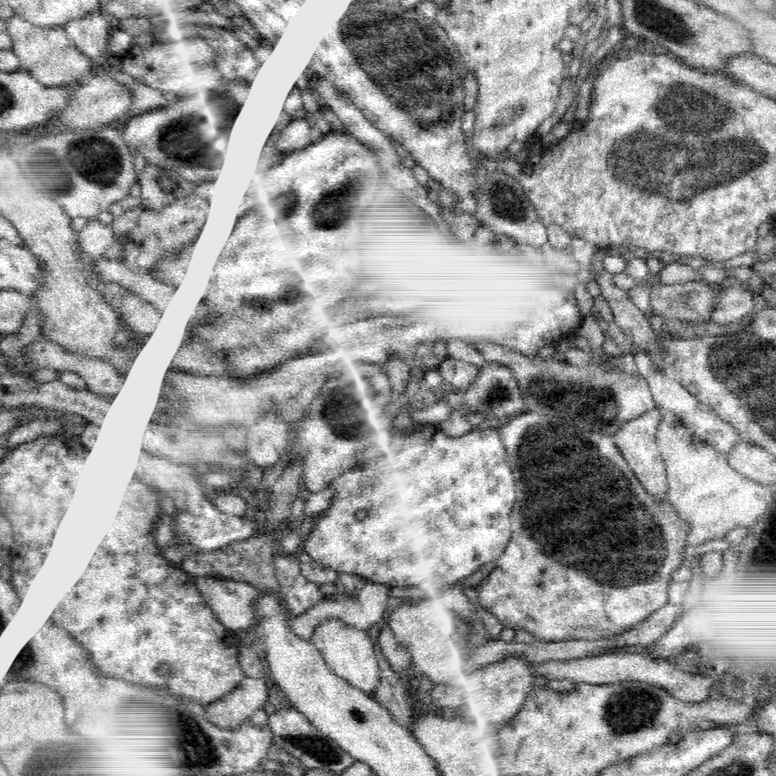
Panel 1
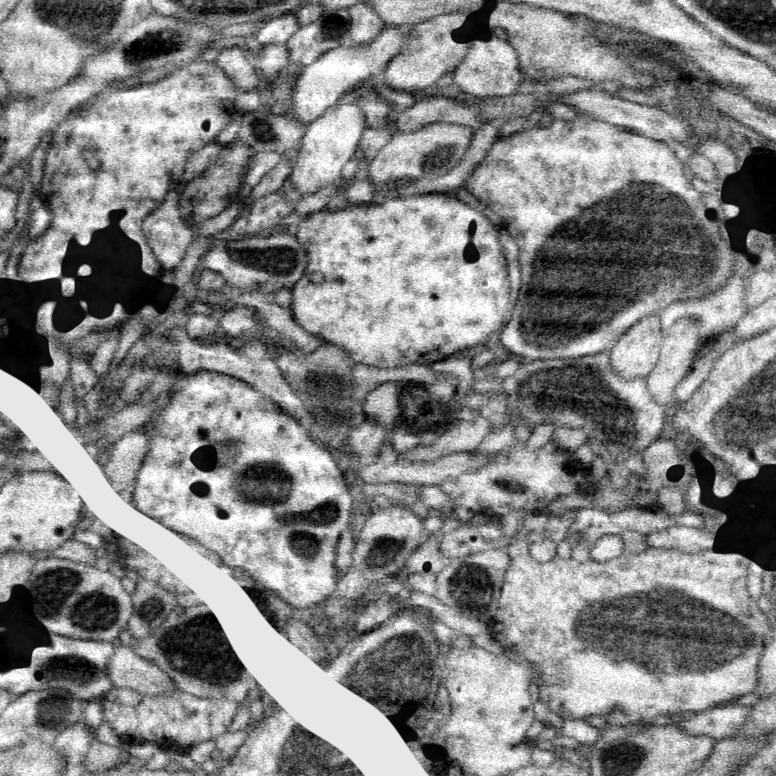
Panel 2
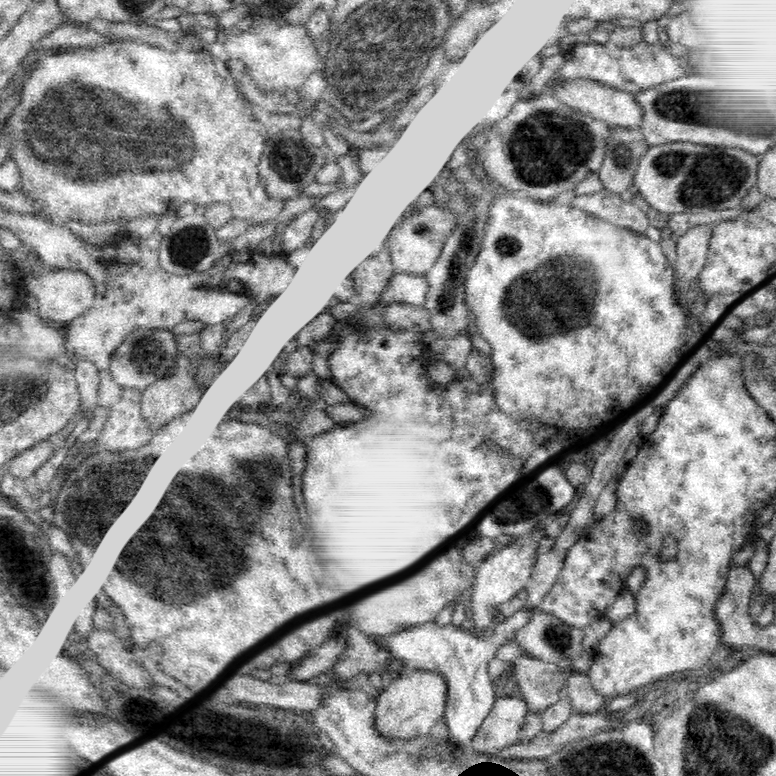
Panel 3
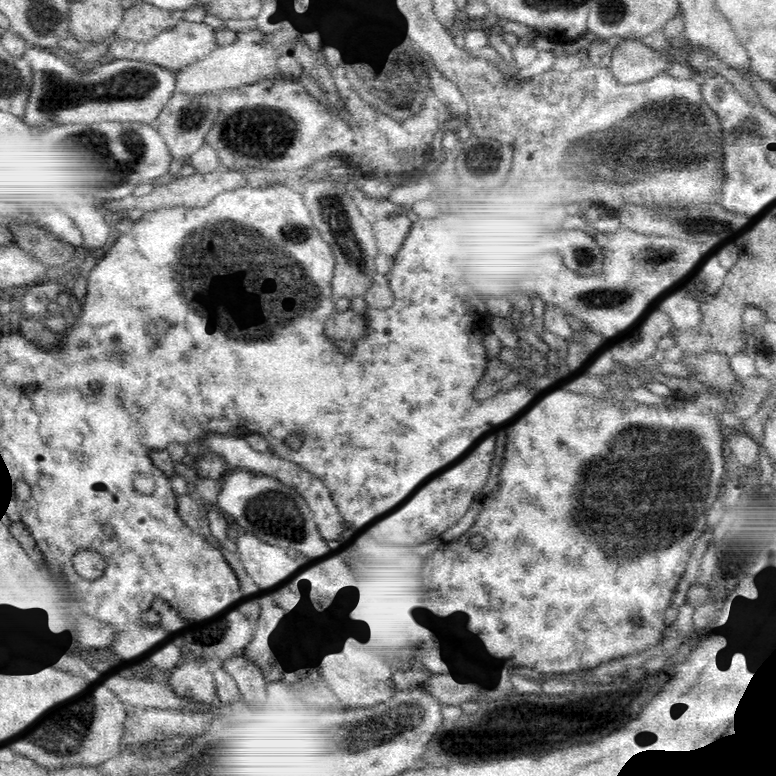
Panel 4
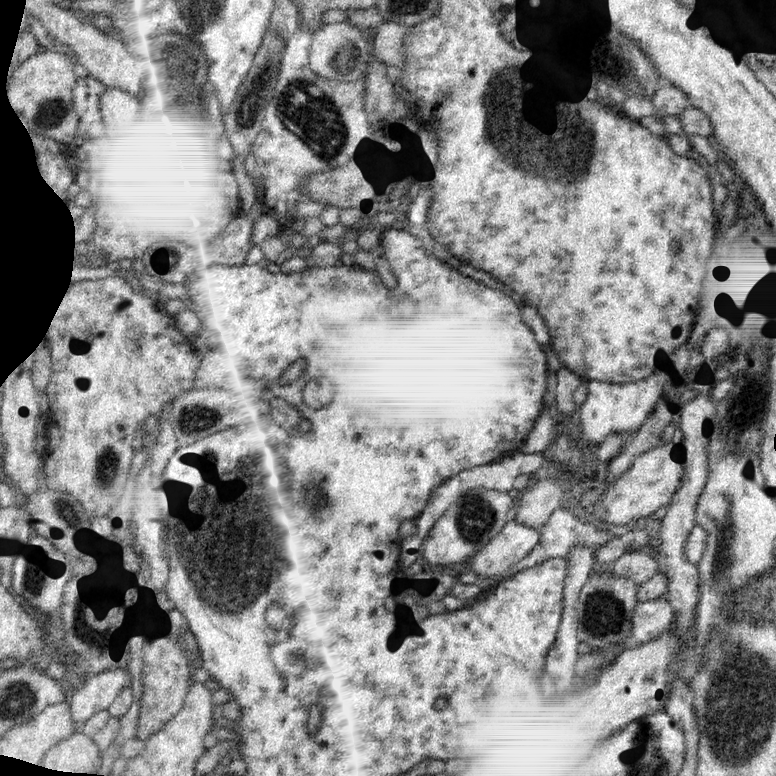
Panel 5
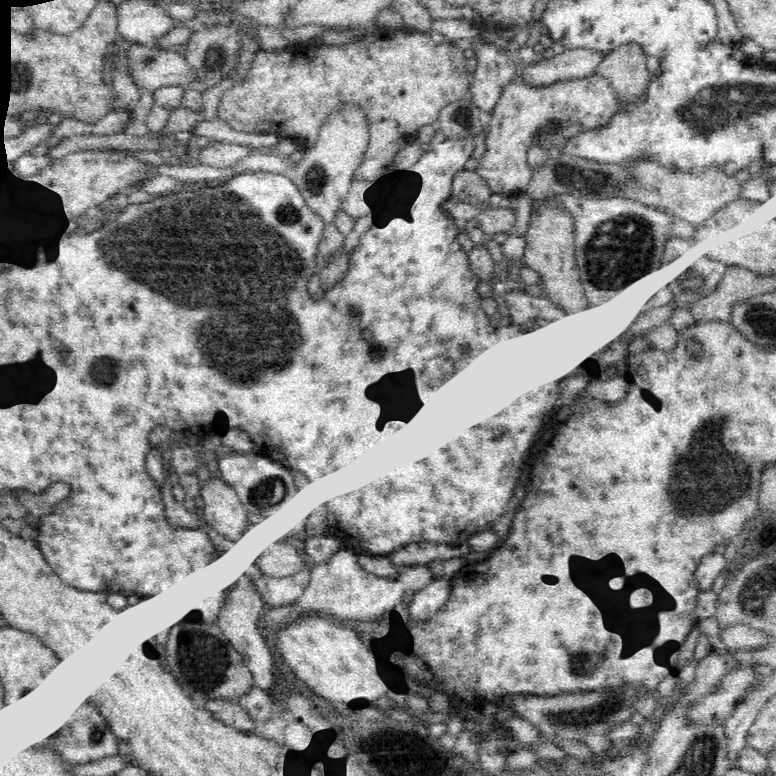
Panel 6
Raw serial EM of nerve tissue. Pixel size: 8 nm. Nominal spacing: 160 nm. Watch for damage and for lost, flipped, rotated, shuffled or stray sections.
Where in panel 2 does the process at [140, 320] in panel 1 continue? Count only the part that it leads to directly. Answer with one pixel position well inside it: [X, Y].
[127, 455]

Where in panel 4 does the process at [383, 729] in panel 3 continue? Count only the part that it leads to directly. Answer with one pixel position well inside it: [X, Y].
[360, 678]

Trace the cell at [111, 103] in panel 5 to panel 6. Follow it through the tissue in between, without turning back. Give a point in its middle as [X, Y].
[573, 64]

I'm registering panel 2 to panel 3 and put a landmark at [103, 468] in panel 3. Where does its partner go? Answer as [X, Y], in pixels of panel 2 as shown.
[695, 307]

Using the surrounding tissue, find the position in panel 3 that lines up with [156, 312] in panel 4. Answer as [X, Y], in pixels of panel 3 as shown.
[637, 323]

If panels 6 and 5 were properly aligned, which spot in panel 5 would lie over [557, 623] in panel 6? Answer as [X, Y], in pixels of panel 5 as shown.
[634, 269]

